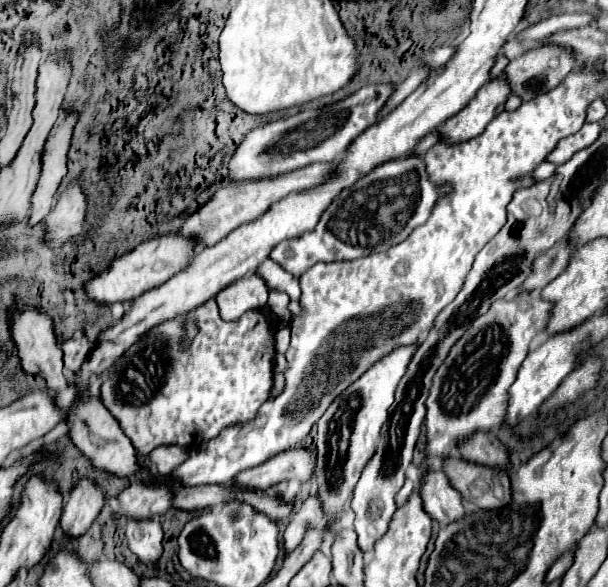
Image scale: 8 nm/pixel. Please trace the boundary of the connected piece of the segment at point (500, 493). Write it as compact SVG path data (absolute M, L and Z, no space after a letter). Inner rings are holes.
M449 455L443 463L443 473L461 493L463 501L477 509L505 507L511 499L509 475L503 467L487 467Z

